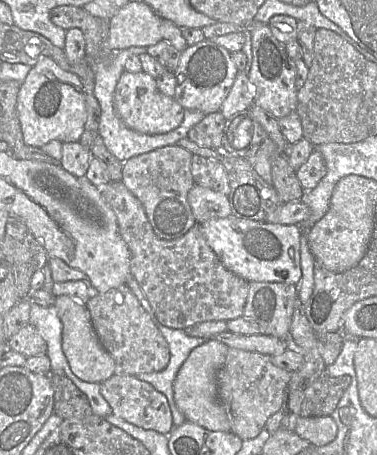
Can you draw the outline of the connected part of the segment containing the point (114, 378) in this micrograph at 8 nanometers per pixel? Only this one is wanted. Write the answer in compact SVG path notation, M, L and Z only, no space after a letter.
M112 375L100 383L100 393L108 402L111 414L135 426L164 435L169 435L175 428L167 397L134 375Z

